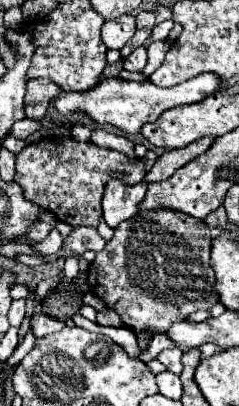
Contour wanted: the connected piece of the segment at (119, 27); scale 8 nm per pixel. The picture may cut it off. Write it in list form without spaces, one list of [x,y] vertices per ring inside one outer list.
[[[120,16],[116,20],[108,20],[102,26],[102,42],[106,48],[120,50],[136,32],[134,16]]]

